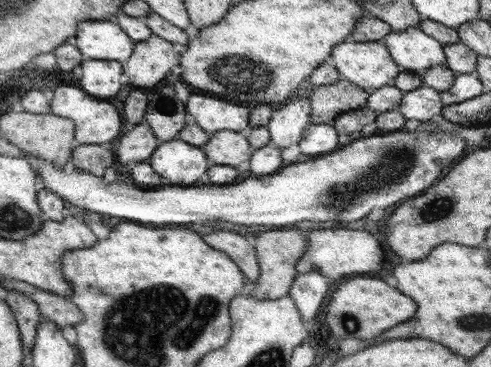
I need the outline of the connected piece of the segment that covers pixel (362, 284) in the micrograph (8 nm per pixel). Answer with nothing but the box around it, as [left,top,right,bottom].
[325,276,417,339]

